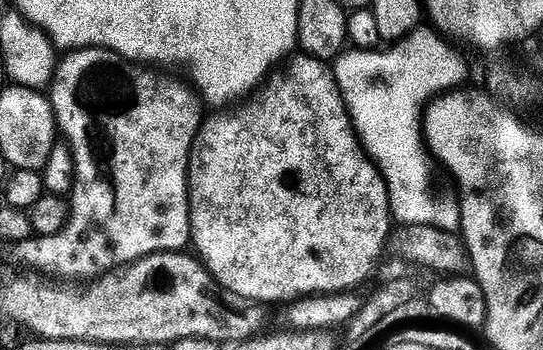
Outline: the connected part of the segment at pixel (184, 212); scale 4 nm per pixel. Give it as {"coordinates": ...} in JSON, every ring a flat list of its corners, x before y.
{"coordinates":[[84,47,81,51,71,51,59,58,58,67,54,70,54,81,48,88,48,98,54,107,54,120,58,122,61,138,74,155,74,189,68,199,70,219,64,225,64,229,60,229,60,233,56,233,52,237,31,237,21,244,22,257,28,262,25,264,39,272,53,273,66,281,93,281,100,275,125,267,126,264,134,263,147,256,157,257,163,253,181,252,185,248,182,246,185,243,187,246,191,242,190,160,195,146,199,142,204,122,203,104,200,102,199,96,185,82,183,82,184,84,177,83,176,80,166,76,169,74,159,73,154,69,135,70,138,72,130,79,130,95,134,98,134,103,130,103,129,97,126,96,126,67,128,68,128,60,124,56,117,55,115,51,104,51,101,47]]}

